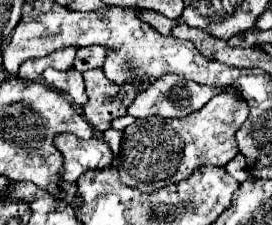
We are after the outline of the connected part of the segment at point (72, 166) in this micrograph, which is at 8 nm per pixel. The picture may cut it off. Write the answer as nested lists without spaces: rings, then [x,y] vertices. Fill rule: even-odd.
[[[57,134],[55,148],[63,154],[61,178],[65,182],[77,182],[77,178],[87,170],[109,168],[113,162],[113,152],[109,144],[101,138],[81,140],[73,134]]]

